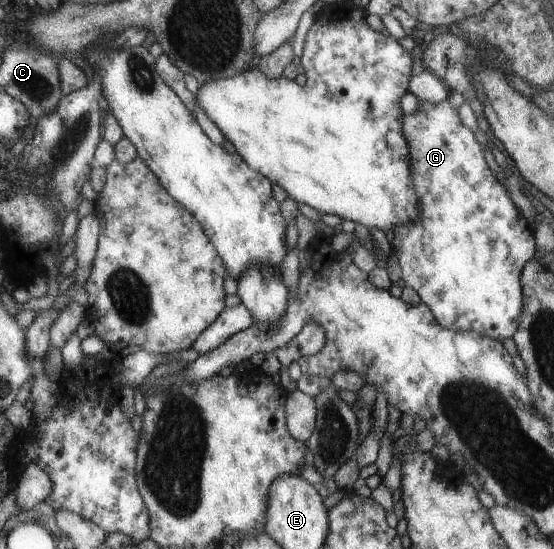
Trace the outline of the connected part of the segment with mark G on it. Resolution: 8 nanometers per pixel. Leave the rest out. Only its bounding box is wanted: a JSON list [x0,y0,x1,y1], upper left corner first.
[389,100,535,341]

